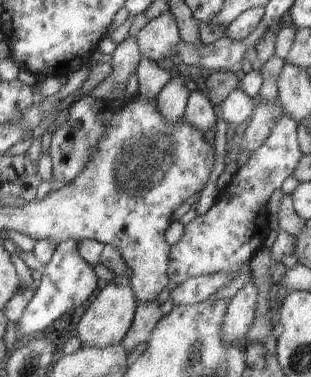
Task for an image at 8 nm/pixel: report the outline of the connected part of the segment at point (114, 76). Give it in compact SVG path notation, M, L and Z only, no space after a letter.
M128 35L113 52L112 60L110 60L112 72L90 91L90 95L96 98L114 100L115 92L118 92L128 82L132 72L137 72L140 58L141 52L138 48L136 36Z

